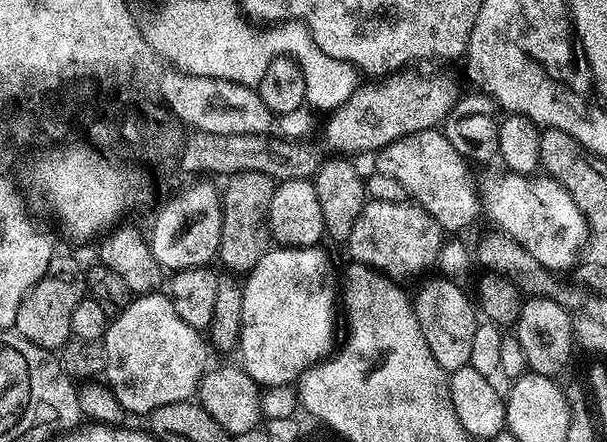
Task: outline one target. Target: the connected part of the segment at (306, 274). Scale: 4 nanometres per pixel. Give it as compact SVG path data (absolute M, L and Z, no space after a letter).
M273 247L243 281L239 363L265 389L295 385L306 369L333 351L332 311L338 308L338 288L332 285L332 264L322 249Z

